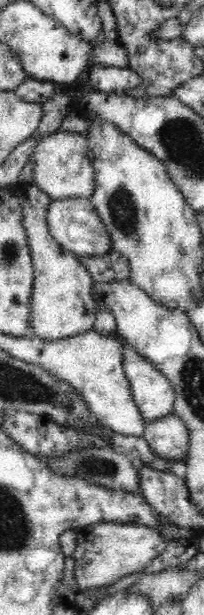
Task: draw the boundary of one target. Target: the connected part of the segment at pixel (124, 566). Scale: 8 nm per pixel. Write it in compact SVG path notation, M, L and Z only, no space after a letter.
M96 522L89 526L75 529L77 533L77 546L73 552L75 559L74 576L78 588L82 590L98 588L114 584L119 578L148 570L154 558L163 554L169 544L165 535L157 527L129 522Z

